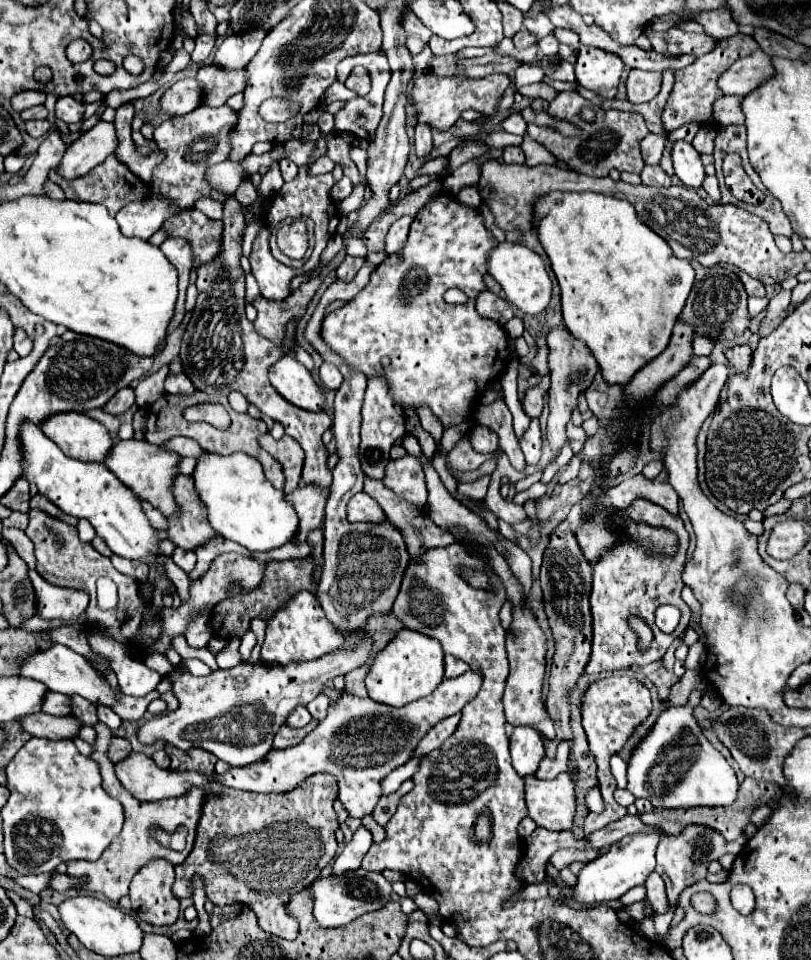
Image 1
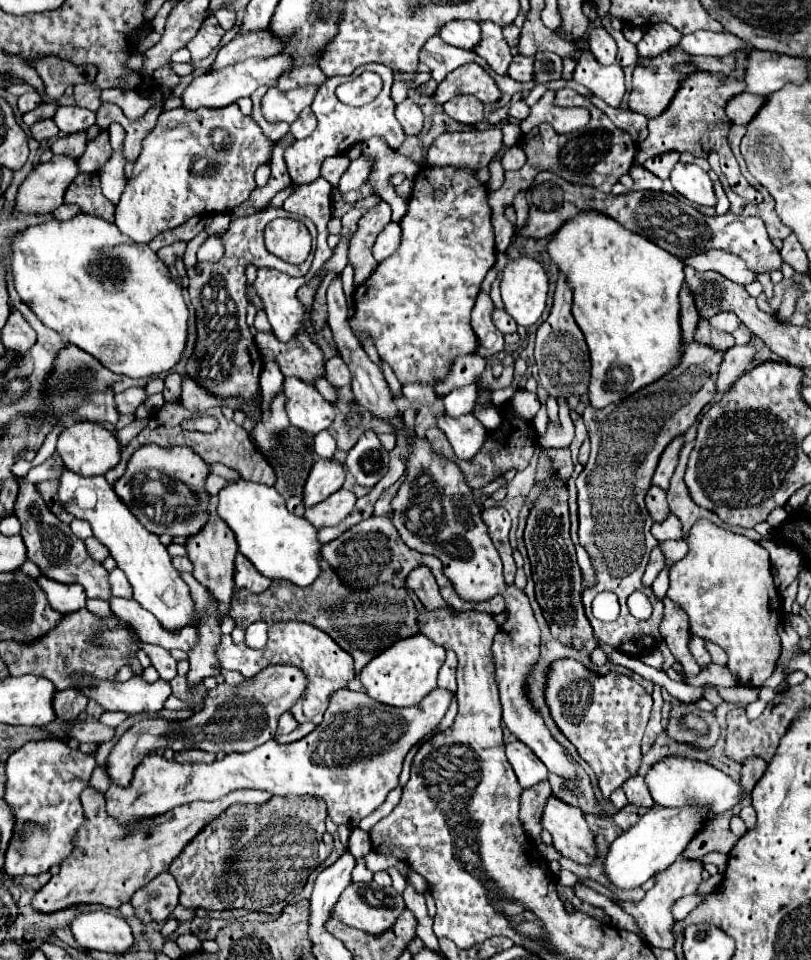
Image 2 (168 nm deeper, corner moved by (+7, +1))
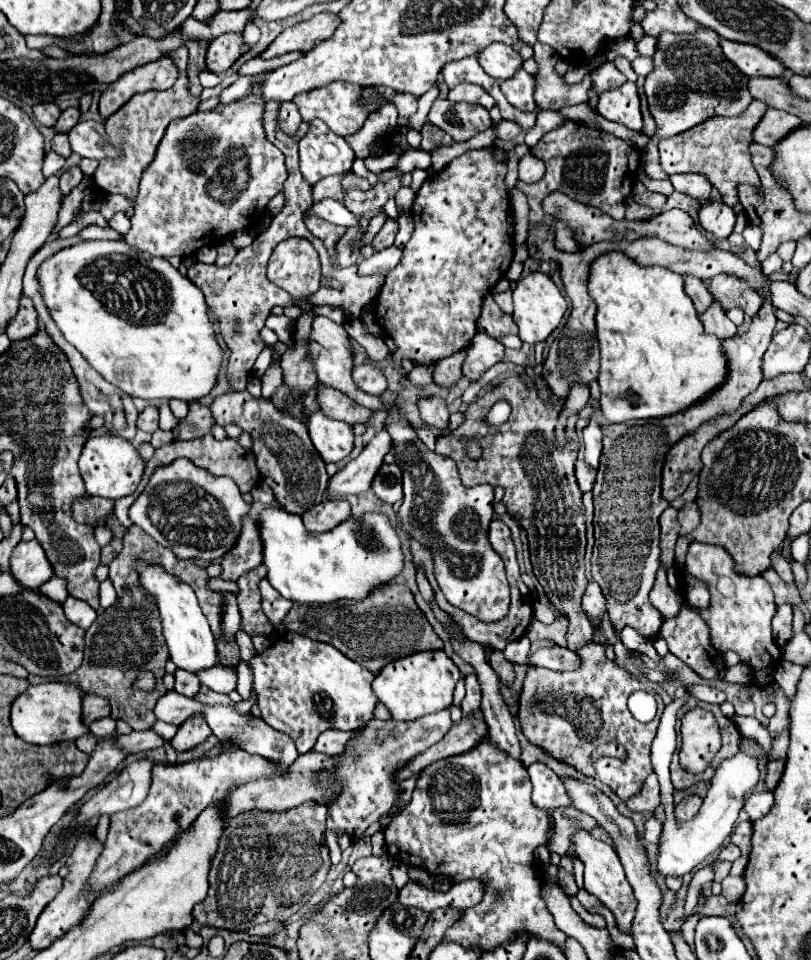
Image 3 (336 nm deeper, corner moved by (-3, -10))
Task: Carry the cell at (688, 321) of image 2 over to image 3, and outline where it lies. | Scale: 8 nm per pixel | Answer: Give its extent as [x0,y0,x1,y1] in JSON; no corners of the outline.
[685,277,713,313]

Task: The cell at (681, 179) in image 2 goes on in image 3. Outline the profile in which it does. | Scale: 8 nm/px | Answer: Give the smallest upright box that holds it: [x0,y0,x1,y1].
[699,203,735,239]

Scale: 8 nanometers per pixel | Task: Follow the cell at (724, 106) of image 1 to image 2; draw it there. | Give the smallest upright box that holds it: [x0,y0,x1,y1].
[725,92,763,124]

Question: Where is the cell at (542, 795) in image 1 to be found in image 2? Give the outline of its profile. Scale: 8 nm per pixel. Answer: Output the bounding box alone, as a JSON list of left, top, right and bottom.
[541,796,595,864]

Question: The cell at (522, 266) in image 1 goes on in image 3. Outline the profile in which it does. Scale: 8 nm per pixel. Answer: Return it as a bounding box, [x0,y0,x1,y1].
[513,273,567,343]

